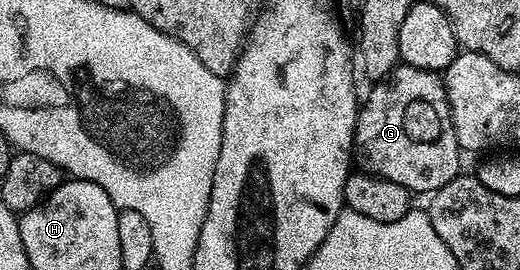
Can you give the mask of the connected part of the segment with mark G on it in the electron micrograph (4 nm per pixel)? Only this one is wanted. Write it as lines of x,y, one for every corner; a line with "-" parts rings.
407,63
393,69
393,75
372,85
369,97
364,97
357,110
357,129
353,135
355,160
370,176
382,176
391,182
399,182
410,193
438,192
447,182
454,180
462,171
463,150
457,141
451,118
451,106
441,72
428,72
412,68

